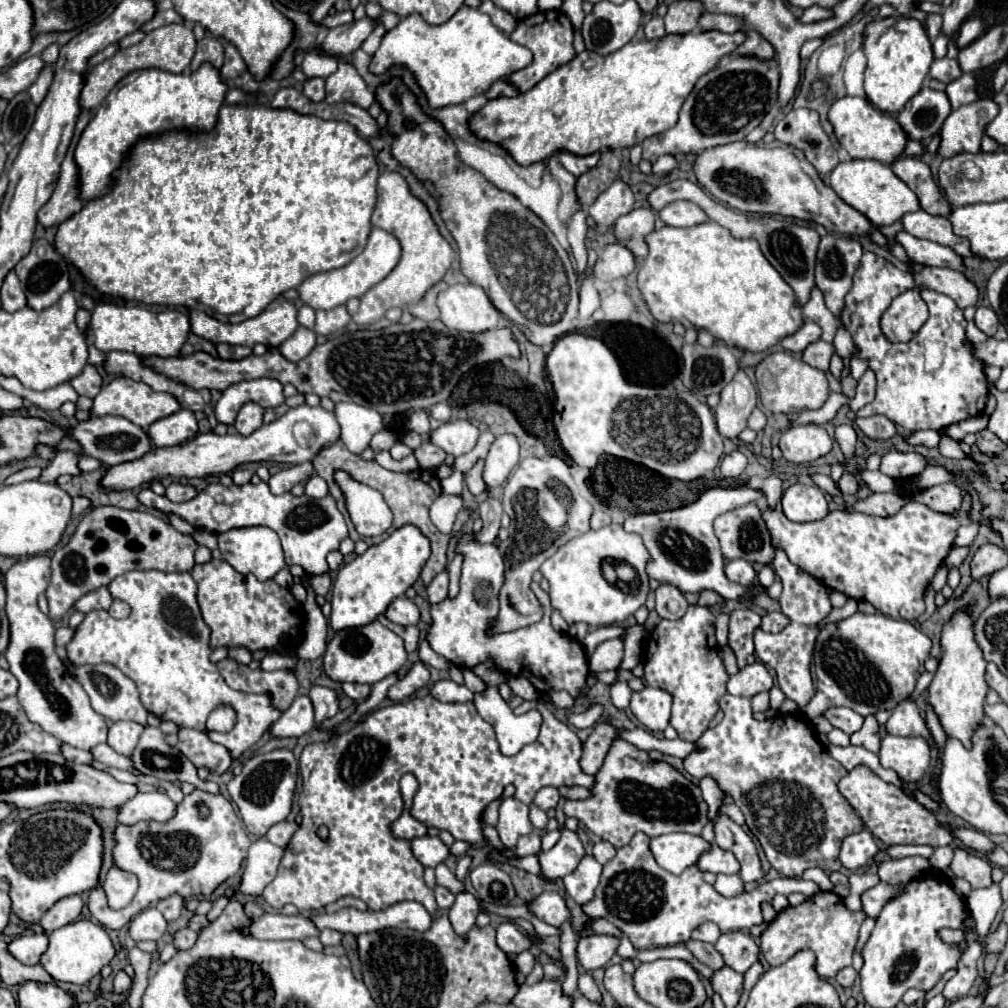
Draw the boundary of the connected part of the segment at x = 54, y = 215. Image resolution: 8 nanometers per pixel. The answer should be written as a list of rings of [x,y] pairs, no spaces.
[[[80,114],[78,124],[76,124],[76,136],[70,144],[70,152],[66,154],[66,158],[62,162],[62,170],[60,170],[60,178],[58,178],[58,184],[54,188],[54,194],[38,212],[38,222],[44,228],[62,224],[64,220],[68,220],[76,212],[80,212],[84,206],[84,202],[78,198],[78,192],[80,192],[78,190],[78,168],[74,164],[72,152],[74,152],[74,144],[78,142],[78,136],[84,130],[84,126],[88,124],[88,120],[90,120],[88,114]]]

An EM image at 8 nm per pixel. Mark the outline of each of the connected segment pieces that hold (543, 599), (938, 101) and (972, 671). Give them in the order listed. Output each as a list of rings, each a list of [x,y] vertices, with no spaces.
[[[462,532],[456,542],[456,554],[462,556],[462,576],[460,576],[460,594],[450,600],[446,598],[440,604],[432,606],[432,626],[428,632],[428,642],[434,652],[444,656],[448,662],[460,668],[472,668],[486,658],[492,658],[498,668],[508,674],[524,676],[532,682],[532,686],[540,692],[552,690],[568,690],[574,698],[580,694],[580,688],[588,678],[588,658],[584,648],[564,636],[558,634],[550,624],[550,598],[548,594],[532,582],[532,592],[536,594],[544,616],[540,622],[530,624],[526,628],[488,636],[488,620],[496,616],[498,608],[498,590],[504,584],[504,560],[494,544],[480,544],[472,532]]]
[[[924,86],[898,114],[898,124],[910,140],[928,140],[936,136],[942,128],[942,122],[952,112],[948,96],[944,92]]]
[[[968,610],[954,612],[952,618],[942,626],[940,646],[942,646],[942,656],[940,656],[934,680],[928,688],[926,702],[934,706],[938,718],[946,730],[946,736],[956,736],[958,740],[968,744],[968,740],[972,736],[972,728],[976,728],[976,724],[982,724],[982,720],[984,720],[982,704],[984,704],[984,698],[988,692],[988,684],[984,680],[986,660],[982,656],[980,646],[976,644],[974,620]]]

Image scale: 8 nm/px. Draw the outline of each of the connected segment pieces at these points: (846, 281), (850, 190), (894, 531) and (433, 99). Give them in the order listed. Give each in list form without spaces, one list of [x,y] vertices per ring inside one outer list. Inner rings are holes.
[[[826,234],[818,246],[816,286],[824,292],[830,312],[836,316],[844,308],[844,296],[852,288],[854,272],[862,258],[862,244],[856,238]]]
[[[850,160],[838,164],[830,174],[830,188],[852,208],[862,212],[874,226],[888,226],[900,220],[906,212],[920,210],[918,196],[890,170],[890,166],[878,160]]]
[[[910,478],[910,490],[902,496],[904,506],[886,518],[832,510],[822,520],[796,524],[780,508],[762,510],[762,518],[770,530],[772,546],[784,550],[792,564],[814,576],[820,584],[848,598],[868,600],[886,616],[912,622],[924,612],[924,592],[952,550],[958,528],[972,522],[970,492],[964,494],[960,510],[952,514],[934,512],[926,504],[916,502],[916,496],[922,492],[924,488]]]
[[[462,6],[448,22],[438,26],[424,22],[416,14],[402,18],[382,36],[380,48],[372,54],[370,72],[384,74],[394,64],[406,66],[426,94],[430,108],[444,108],[484,94],[492,82],[526,68],[530,62],[532,52],[528,48],[512,42],[480,10]]]

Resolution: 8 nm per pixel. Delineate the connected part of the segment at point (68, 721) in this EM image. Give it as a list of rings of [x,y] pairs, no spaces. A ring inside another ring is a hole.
[[[30,556],[18,560],[6,572],[6,616],[10,622],[10,644],[4,652],[10,672],[18,680],[16,698],[28,714],[28,720],[38,724],[44,732],[60,738],[64,744],[92,750],[96,744],[106,742],[108,724],[102,714],[90,706],[84,688],[74,680],[62,660],[54,654],[54,622],[40,612],[36,600],[46,592],[50,580],[50,556]]]

